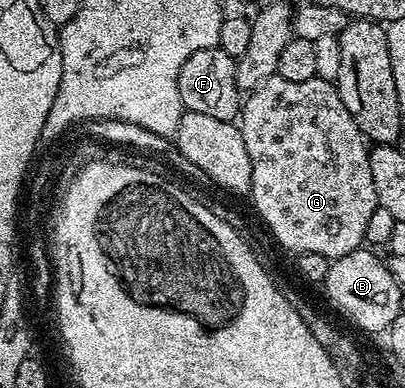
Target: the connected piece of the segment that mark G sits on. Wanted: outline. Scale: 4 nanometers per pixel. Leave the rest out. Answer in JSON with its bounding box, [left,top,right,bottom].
[240,75,380,261]

